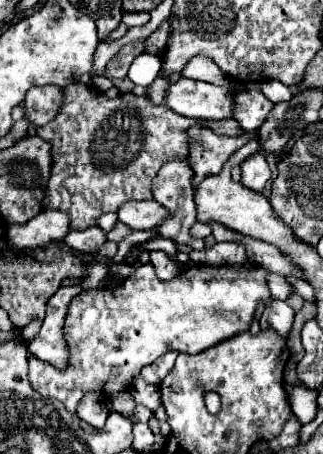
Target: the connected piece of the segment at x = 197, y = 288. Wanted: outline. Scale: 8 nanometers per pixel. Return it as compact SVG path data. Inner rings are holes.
M246 259L244 265L232 265L232 267L194 265L170 281L160 281L150 263L140 265L126 279L126 283L118 285L116 289L112 291L88 289L72 299L66 315L66 341L70 349L70 363L66 369L60 371L50 363L30 357L30 383L34 391L38 391L42 397L62 401L70 413L76 413L76 405L88 391L96 393L106 391L106 395L128 391L132 385L132 377L138 375L142 367L156 361L166 351L196 355L220 341L240 335L242 331L248 331L252 321L256 319L258 305L264 303L264 307L268 307L272 301L266 275L268 271L262 265L254 263L252 259Z

